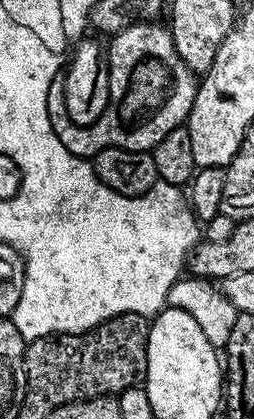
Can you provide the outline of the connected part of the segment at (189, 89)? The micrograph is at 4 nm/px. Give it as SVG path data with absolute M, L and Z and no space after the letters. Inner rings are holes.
M143 22L134 24L122 32L113 33L114 40L108 44L108 63L110 66L110 97L104 114L95 124L80 126L74 124L72 118L66 116L65 111L58 110L53 113L52 119L56 138L68 146L72 154L83 158L92 158L105 148L123 148L137 152L150 152L160 142L160 138L172 134L172 130L183 127L190 117L192 102L198 93L199 81L190 67L176 54L174 39L169 27L162 22Z

